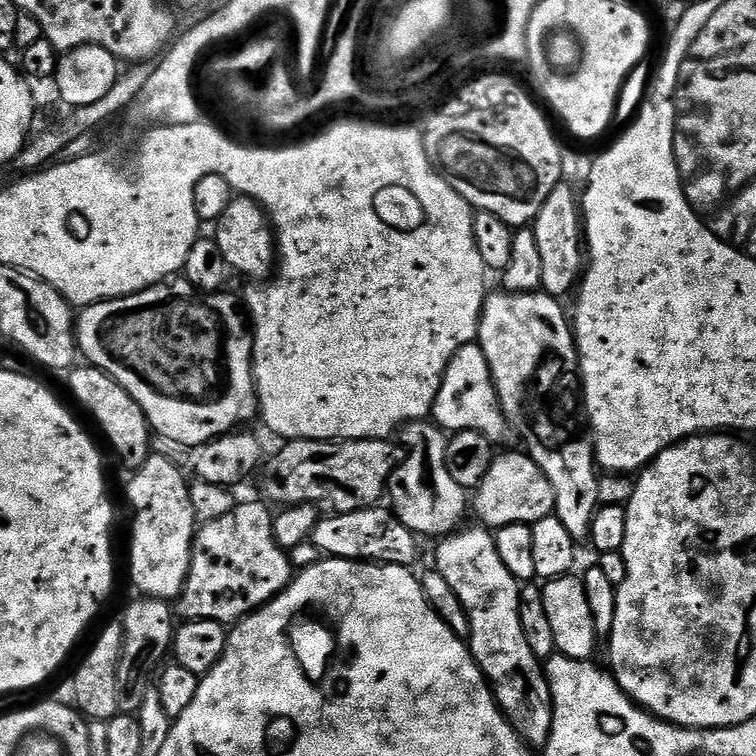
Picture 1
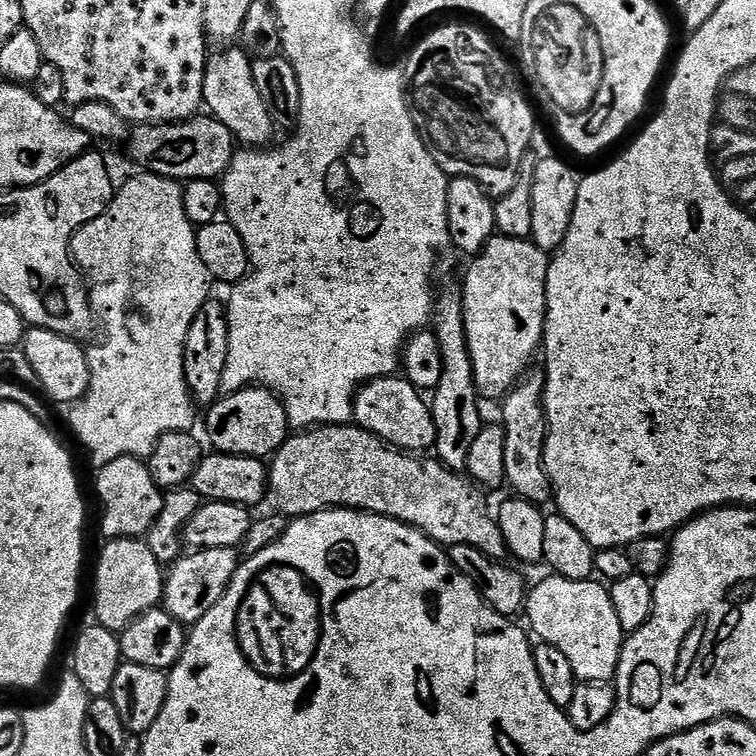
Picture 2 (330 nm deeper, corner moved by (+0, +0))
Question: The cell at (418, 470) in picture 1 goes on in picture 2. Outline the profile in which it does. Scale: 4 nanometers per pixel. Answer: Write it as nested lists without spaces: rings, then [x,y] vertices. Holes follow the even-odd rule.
[[[399,375],[372,380],[356,393],[352,411],[355,423],[401,452],[427,453],[436,443],[436,427],[429,401],[420,396],[423,396],[421,389]]]

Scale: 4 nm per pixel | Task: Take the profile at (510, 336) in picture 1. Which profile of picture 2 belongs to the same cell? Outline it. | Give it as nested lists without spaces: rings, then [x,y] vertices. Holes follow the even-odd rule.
[[[499,234],[493,235],[488,241],[488,245],[471,261],[472,264],[468,268],[468,273],[464,276],[464,288],[462,287],[462,295],[464,298],[464,325],[466,326],[466,342],[470,350],[470,362],[474,366],[474,382],[476,383],[476,391],[480,393],[485,401],[496,400],[503,401],[504,397],[524,379],[526,373],[533,367],[532,359],[537,359],[538,353],[542,348],[544,338],[544,323],[546,322],[546,314],[548,313],[548,299],[546,298],[546,282],[548,280],[548,262],[549,253],[543,252],[538,245],[533,244],[531,239],[519,240],[518,238],[510,238]]]

